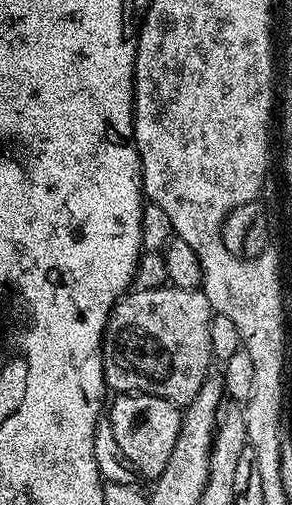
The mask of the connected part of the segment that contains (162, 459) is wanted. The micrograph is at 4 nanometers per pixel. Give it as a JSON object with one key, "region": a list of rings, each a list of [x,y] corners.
{"region":[[[122,394],[114,397],[107,421],[115,432],[115,444],[119,444],[121,454],[129,461],[134,471],[148,480],[155,480],[167,468],[175,440],[181,431],[182,411],[173,403],[150,394]]]}

